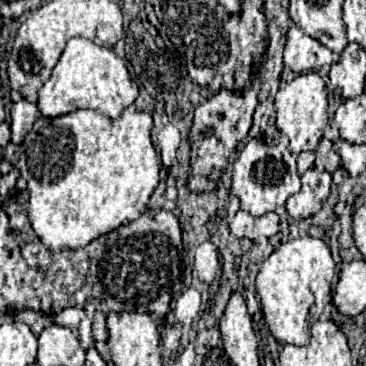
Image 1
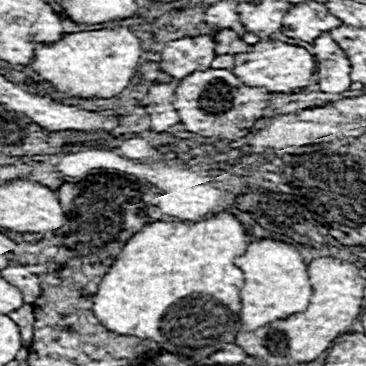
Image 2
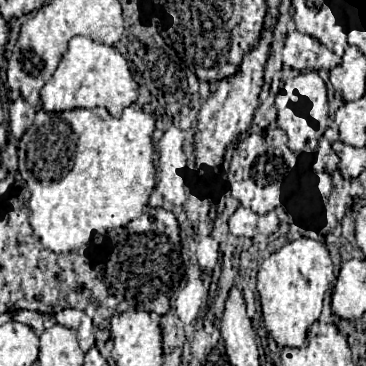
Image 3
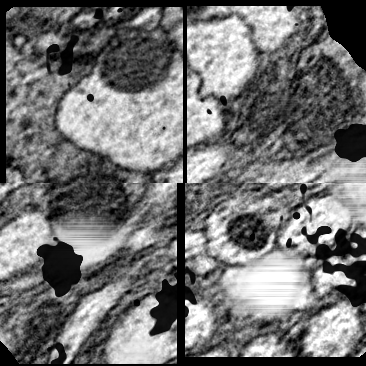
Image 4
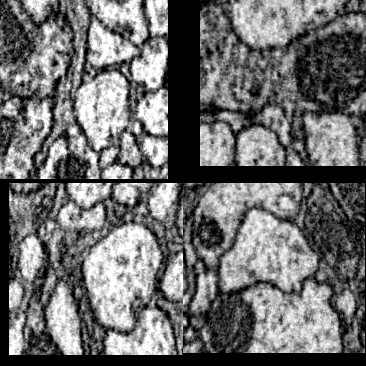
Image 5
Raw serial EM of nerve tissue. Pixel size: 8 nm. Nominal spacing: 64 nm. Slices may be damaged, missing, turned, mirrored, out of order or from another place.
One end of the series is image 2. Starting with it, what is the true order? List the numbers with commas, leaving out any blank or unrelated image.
2, 4, 3, 1, 5

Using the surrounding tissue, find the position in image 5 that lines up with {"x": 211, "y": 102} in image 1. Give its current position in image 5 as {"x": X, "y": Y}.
{"x": 13, "y": 98}

